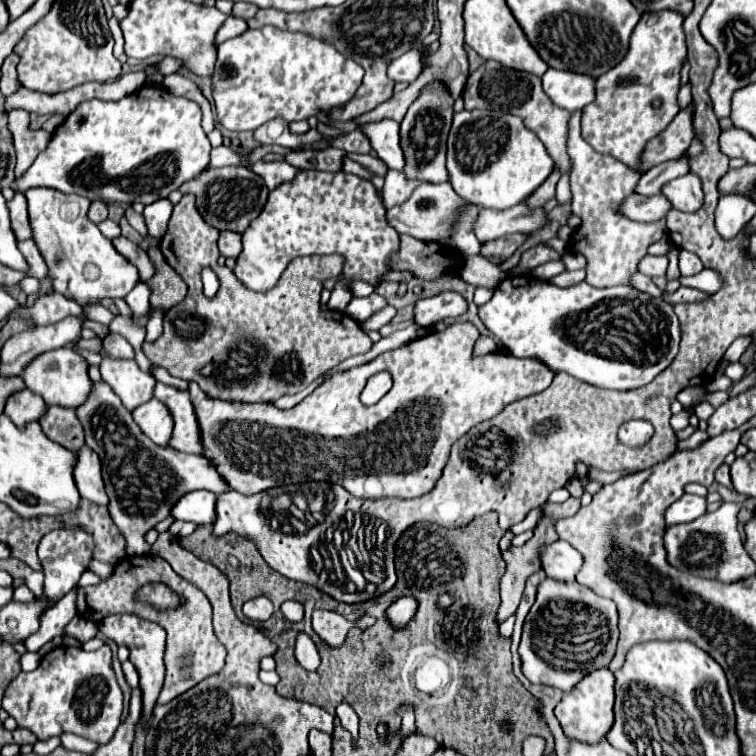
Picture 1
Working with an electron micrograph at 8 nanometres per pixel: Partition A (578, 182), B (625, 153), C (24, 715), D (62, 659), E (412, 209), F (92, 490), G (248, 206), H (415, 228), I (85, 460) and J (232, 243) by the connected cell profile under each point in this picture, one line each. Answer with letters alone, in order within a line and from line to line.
A
B
C D
E H
F I
G
J

